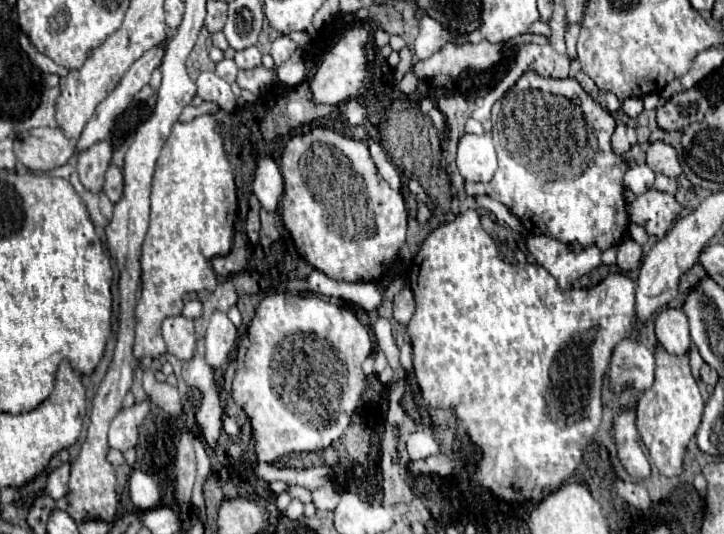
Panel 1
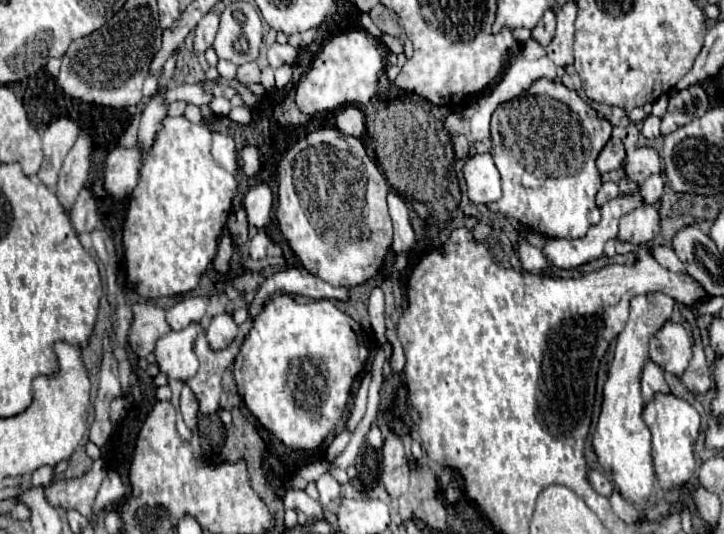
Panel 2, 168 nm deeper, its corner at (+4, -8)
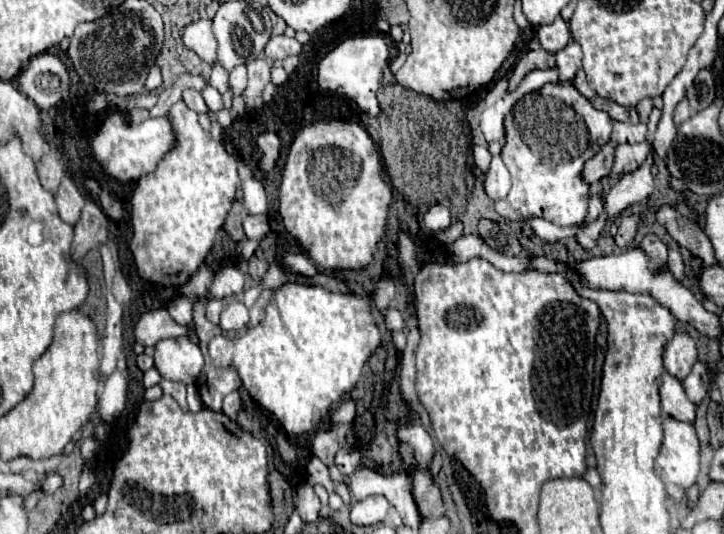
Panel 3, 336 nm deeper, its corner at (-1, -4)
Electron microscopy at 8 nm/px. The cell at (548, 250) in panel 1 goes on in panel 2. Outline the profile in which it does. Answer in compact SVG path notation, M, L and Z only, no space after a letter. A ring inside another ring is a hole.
M634 194L634 196L618 196L618 198L610 200L610 202L606 202L606 204L602 206L602 220L600 220L600 224L594 226L594 228L590 228L590 232L586 232L584 238L580 238L580 240L558 240L558 238L552 238L552 240L548 240L548 242L544 244L542 254L544 254L554 266L558 266L558 268L562 268L562 270L574 270L574 268L578 268L578 266L582 266L582 264L588 264L588 262L600 258L606 240L610 240L610 238L614 238L614 236L618 234L618 222L620 222L620 218L622 218L626 212L630 212L632 208L638 208L638 204L642 204L642 198L640 198L638 194Z

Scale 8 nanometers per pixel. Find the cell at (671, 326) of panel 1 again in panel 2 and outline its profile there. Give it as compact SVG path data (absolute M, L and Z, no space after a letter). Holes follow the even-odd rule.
M666 322L650 340L650 360L662 370L682 376L692 358L692 338L682 324Z

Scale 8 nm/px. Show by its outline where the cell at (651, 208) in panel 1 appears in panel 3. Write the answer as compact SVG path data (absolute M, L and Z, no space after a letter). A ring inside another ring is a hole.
M625 216L619 220L619 230L617 230L617 236L615 236L615 244L621 248L621 250L627 250L631 248L633 240L635 240L635 234L637 234L637 216Z

